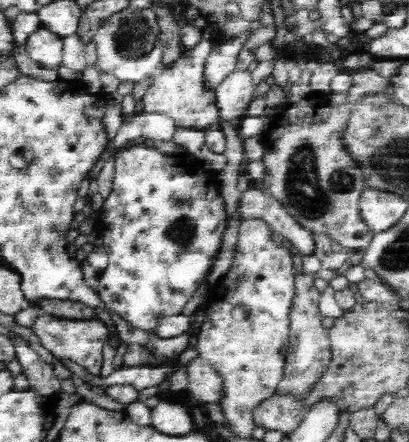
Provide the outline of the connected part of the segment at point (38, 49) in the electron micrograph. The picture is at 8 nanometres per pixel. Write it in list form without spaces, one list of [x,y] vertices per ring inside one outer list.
[[[40,27],[26,43],[28,58],[37,61],[44,69],[58,69],[63,61],[64,40],[49,29]]]

